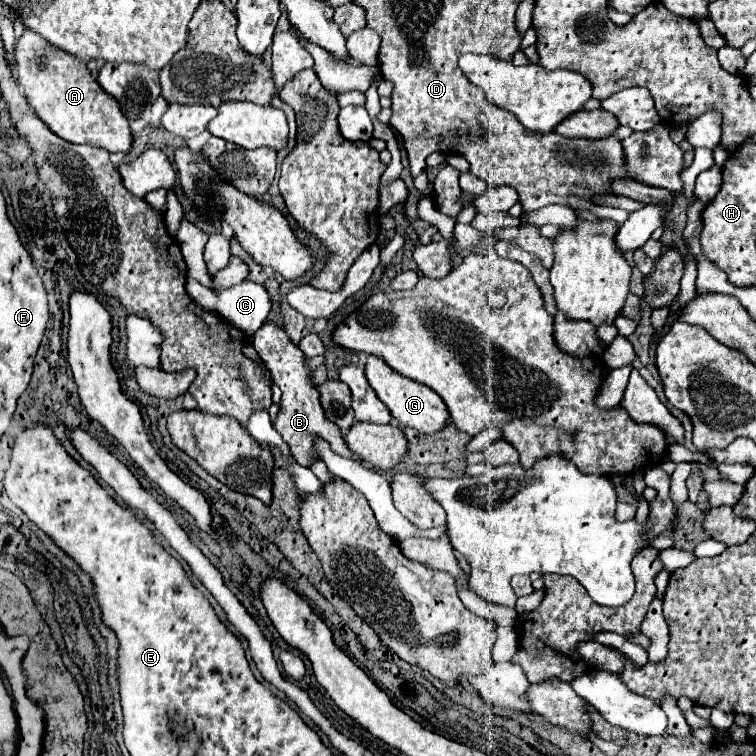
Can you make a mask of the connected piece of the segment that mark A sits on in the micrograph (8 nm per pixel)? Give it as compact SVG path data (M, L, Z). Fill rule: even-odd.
M25 30L17 50L17 82L35 116L57 136L71 144L89 144L107 152L131 150L131 128L115 98L99 88L87 64L55 46L33 30Z

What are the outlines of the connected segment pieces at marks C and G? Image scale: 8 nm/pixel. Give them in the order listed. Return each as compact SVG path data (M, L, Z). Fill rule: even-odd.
M187 278L185 280L185 290L195 300L197 306L201 306L203 310L217 310L229 324L233 324L235 328L239 328L245 334L253 334L259 326L263 326L263 320L267 318L267 314L271 310L269 294L265 292L265 288L261 284L255 284L255 282L241 282L241 284L235 284L235 286L215 294L209 288L201 286L197 280Z
M369 356L367 366L365 366L365 374L367 374L367 380L369 380L371 388L379 396L379 400L389 408L391 416L395 420L399 420L403 426L415 428L417 432L427 434L427 436L431 436L435 432L441 432L445 428L447 418L449 418L447 406L441 400L441 396L435 394L431 388L427 388L425 384L419 384L419 382L413 382L409 378L403 378L401 374L391 370L387 364L383 364L383 360L379 360L375 356Z

